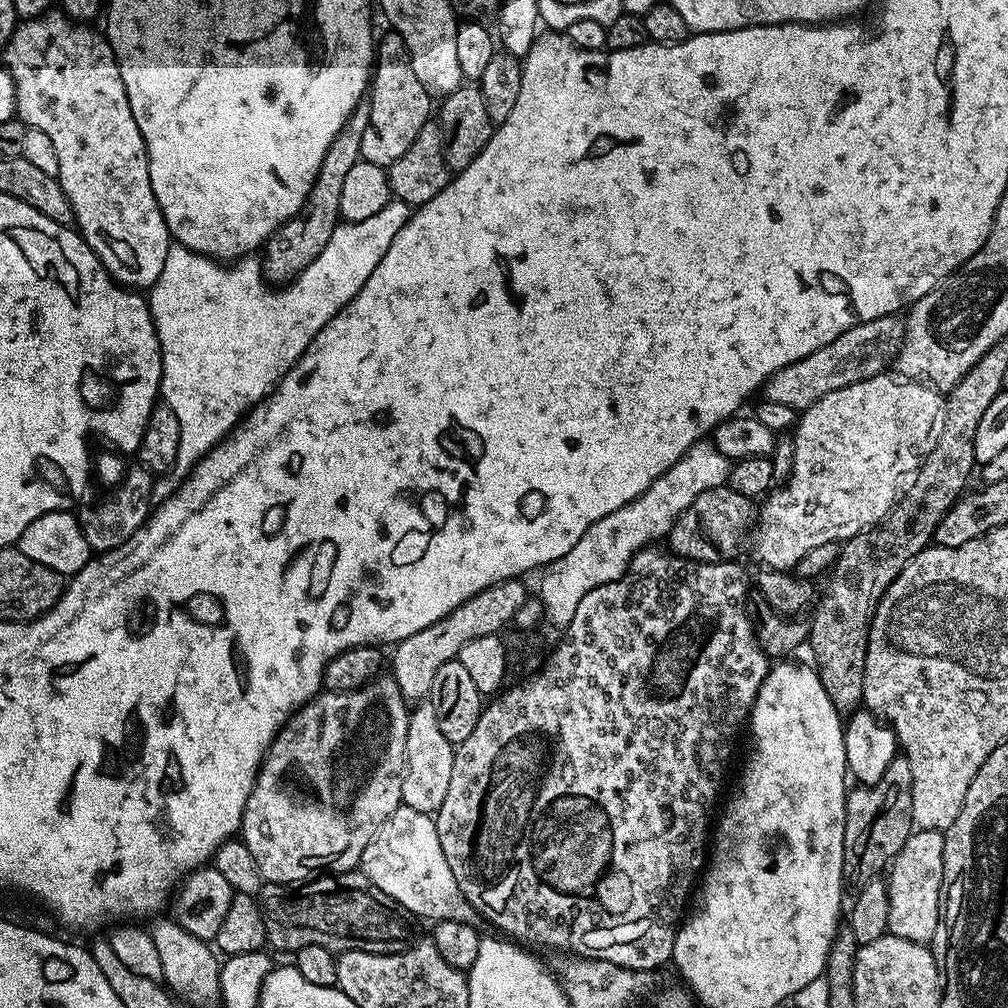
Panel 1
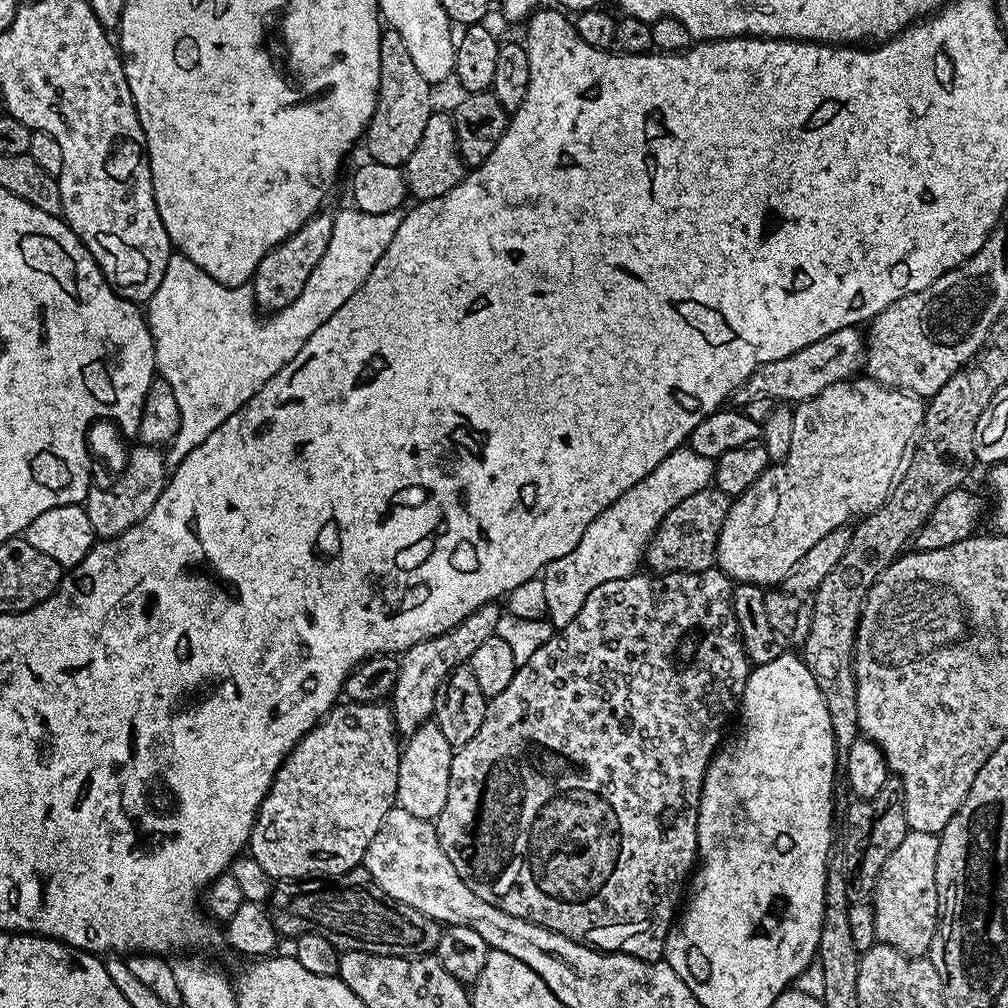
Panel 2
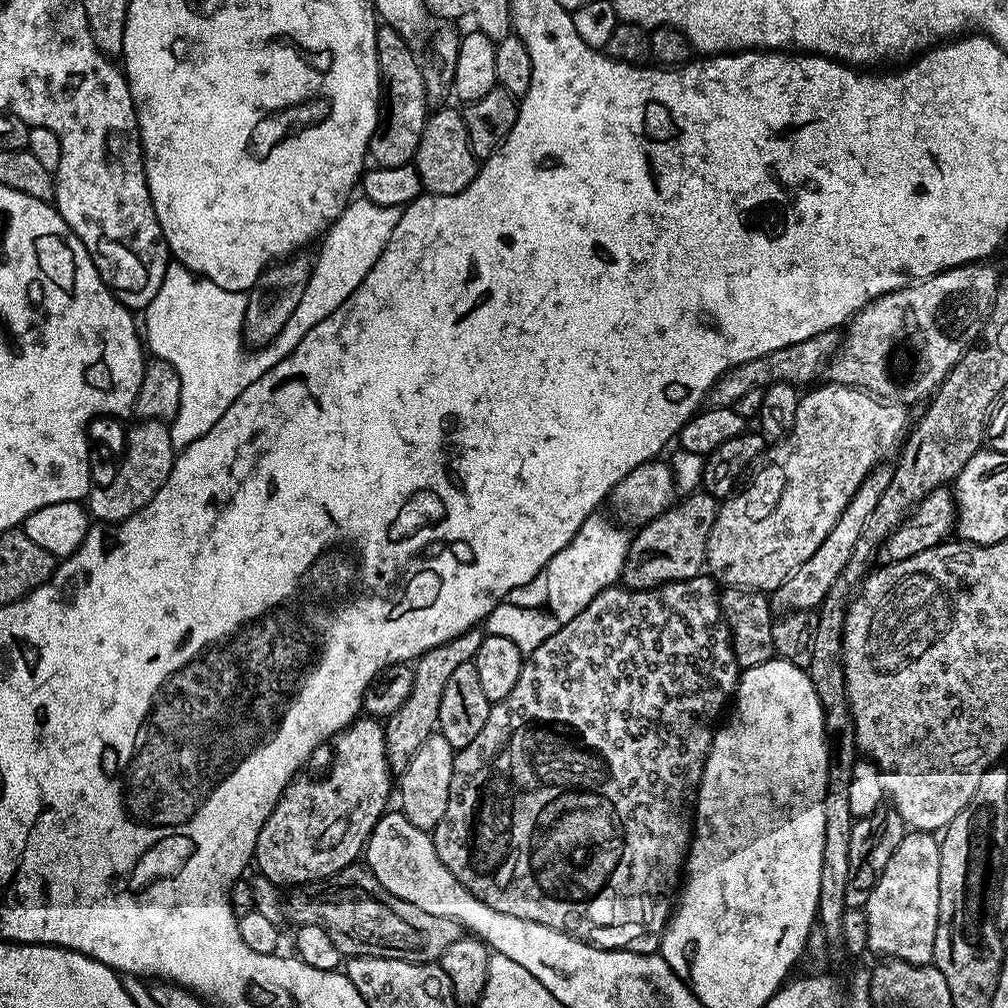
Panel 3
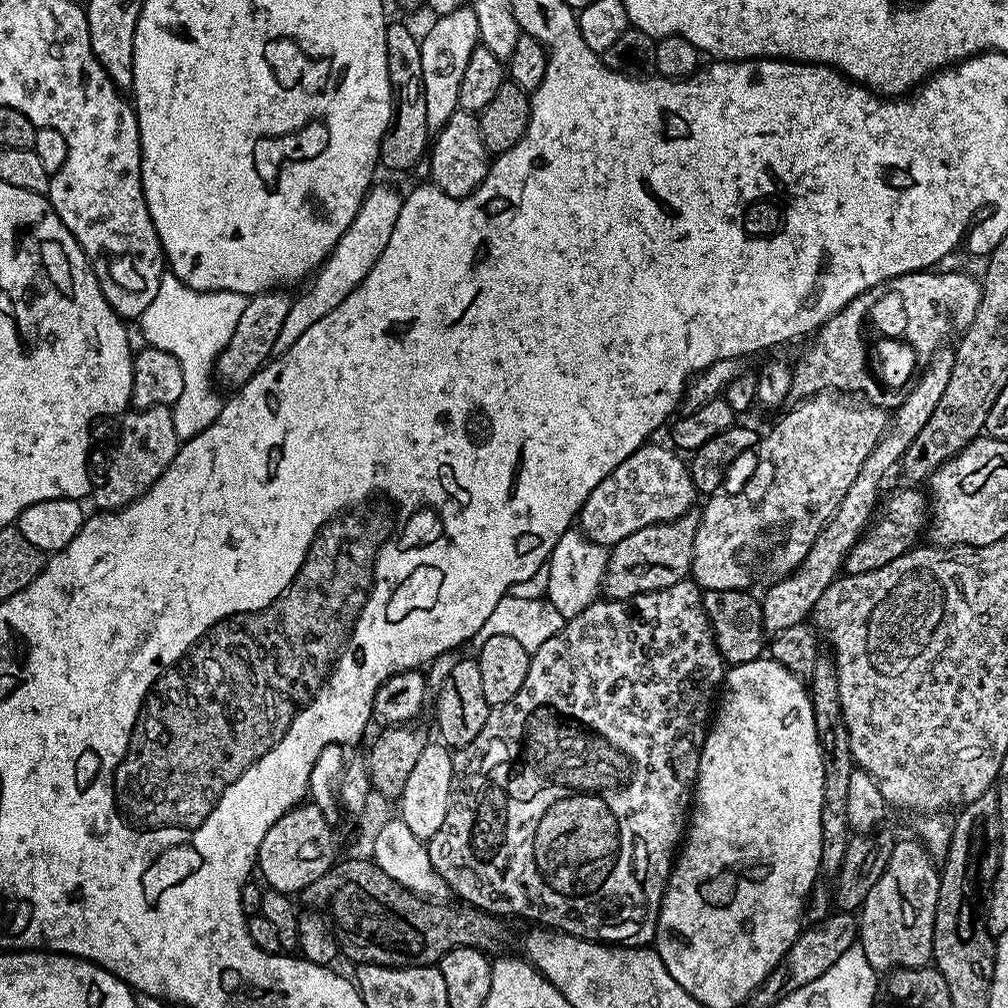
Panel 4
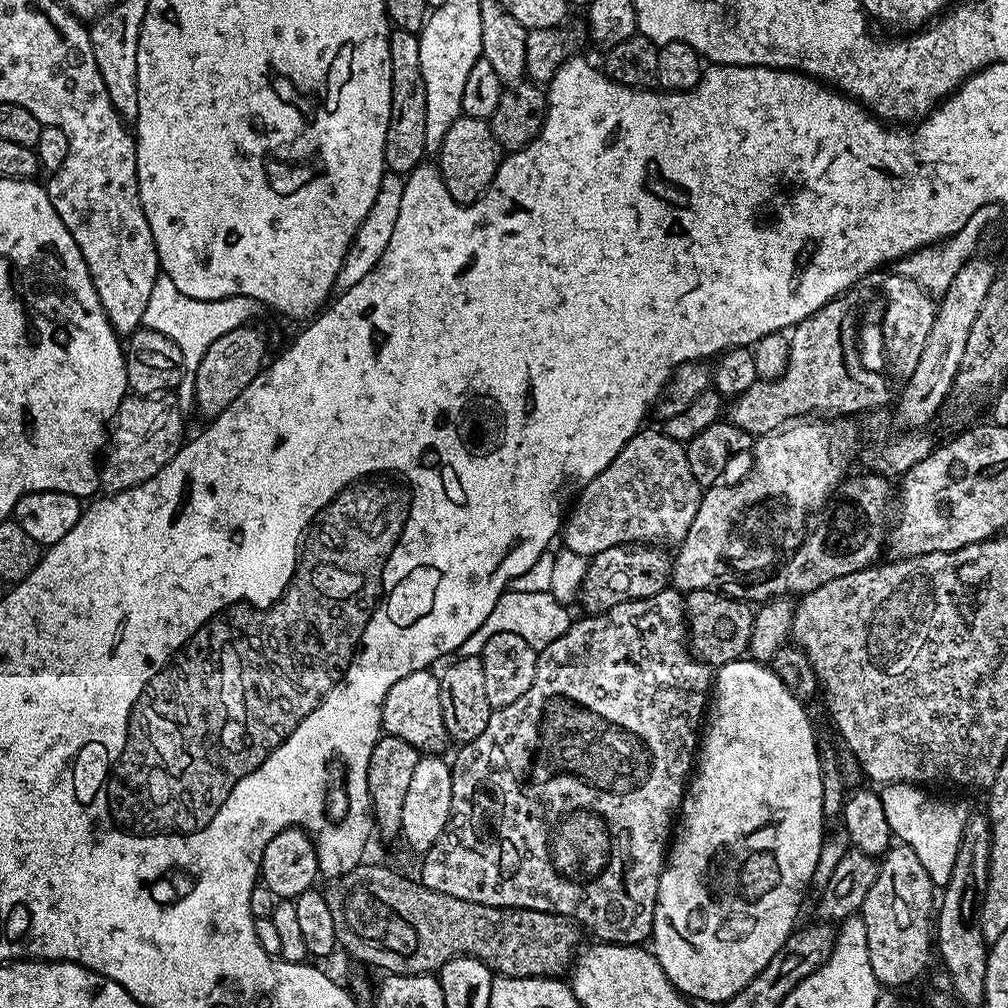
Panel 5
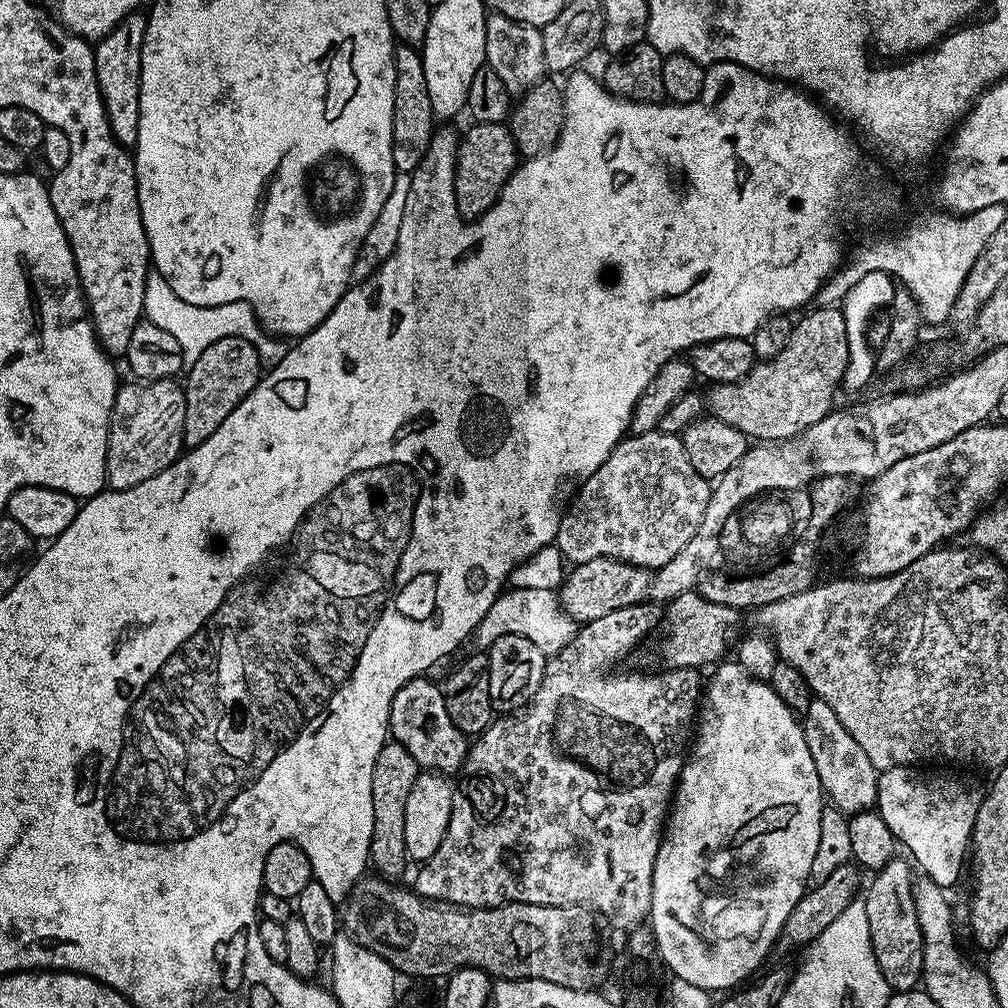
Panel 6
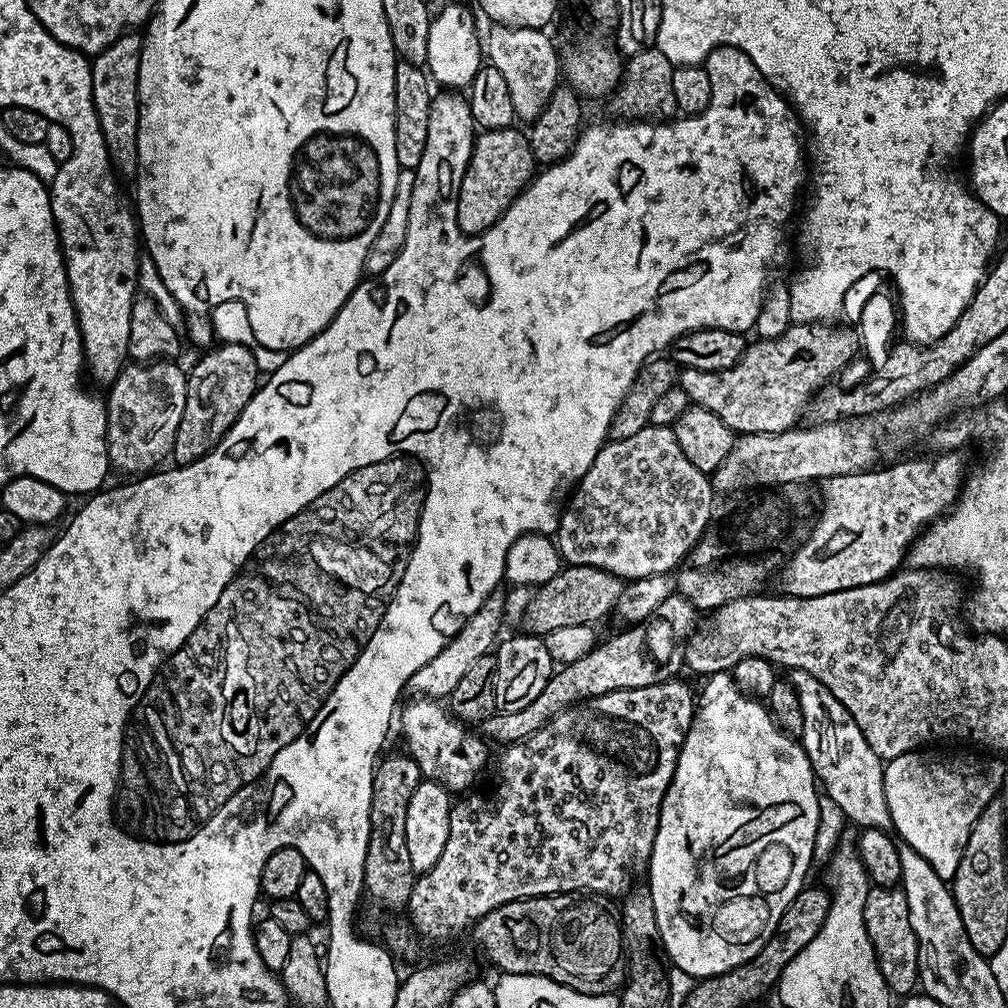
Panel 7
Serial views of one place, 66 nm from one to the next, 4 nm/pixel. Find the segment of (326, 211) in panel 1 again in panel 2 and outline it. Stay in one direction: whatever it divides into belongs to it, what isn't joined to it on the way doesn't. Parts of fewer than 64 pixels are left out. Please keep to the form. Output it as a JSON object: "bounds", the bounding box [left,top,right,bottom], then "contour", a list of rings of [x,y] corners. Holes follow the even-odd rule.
{"bounds":[250,211,333,313],"contour":[[[317,211],[316,215],[310,217],[297,232],[287,236],[278,246],[269,248],[262,262],[258,262],[250,287],[252,297],[256,299],[256,307],[261,313],[280,312],[286,306],[290,306],[290,302],[294,302],[294,298],[302,294],[302,286],[306,286],[306,278],[314,274],[314,266],[322,262],[322,254],[326,254],[326,246],[330,244],[333,217],[331,211],[324,211]]]}

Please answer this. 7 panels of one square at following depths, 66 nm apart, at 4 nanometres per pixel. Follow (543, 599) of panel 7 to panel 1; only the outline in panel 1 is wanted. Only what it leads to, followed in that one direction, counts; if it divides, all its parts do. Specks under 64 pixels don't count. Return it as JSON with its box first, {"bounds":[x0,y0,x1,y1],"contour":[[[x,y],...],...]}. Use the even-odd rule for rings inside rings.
{"bounds":[668,486,757,564],"contour":[[[723,486],[702,491],[679,516],[678,522],[669,532],[668,542],[673,545],[670,546],[675,555],[698,561],[700,564],[732,560],[743,544],[745,547],[757,516],[757,505],[732,488]]]}

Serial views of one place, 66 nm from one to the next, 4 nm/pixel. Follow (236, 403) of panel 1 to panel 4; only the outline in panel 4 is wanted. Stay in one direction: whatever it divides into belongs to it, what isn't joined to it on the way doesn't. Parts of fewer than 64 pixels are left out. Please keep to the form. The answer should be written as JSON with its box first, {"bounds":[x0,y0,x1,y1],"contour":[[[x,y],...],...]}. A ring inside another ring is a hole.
{"bounds":[138,186,404,441],"contour":[[[373,186],[368,189],[358,214],[354,214],[354,222],[350,222],[346,234],[338,238],[334,250],[320,265],[308,293],[300,297],[297,295],[293,299],[290,314],[286,322],[282,322],[282,334],[278,334],[277,349],[283,350],[294,346],[294,342],[298,342],[298,338],[302,338],[302,334],[306,334],[306,330],[310,330],[310,326],[318,322],[318,318],[330,314],[330,310],[334,310],[334,306],[338,306],[342,298],[349,296],[358,286],[358,282],[362,282],[362,278],[370,274],[370,266],[378,262],[382,250],[386,250],[386,242],[390,242],[390,234],[394,234],[398,210],[402,210],[403,201],[404,196],[392,188]],[[165,274],[160,279],[158,294],[154,294],[154,302],[150,302],[138,318],[143,343],[174,354],[178,366],[182,366],[182,394],[178,402],[171,405],[177,441],[194,438],[218,418],[222,400],[212,389],[216,359],[226,342],[230,342],[234,326],[238,326],[241,307],[242,297],[236,292],[199,292],[186,286],[177,276]]]}

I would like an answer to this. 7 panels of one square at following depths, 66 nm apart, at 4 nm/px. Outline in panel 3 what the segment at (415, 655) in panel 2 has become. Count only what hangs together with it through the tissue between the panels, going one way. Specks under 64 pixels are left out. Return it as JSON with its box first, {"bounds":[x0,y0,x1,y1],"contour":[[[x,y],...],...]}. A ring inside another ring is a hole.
{"bounds":[383,627,485,773],"contour":[[[469,627],[468,631],[462,632],[458,638],[446,640],[442,646],[430,648],[415,661],[412,668],[412,689],[406,702],[402,702],[402,706],[398,706],[398,710],[383,721],[388,766],[393,773],[405,772],[415,751],[429,735],[437,731],[440,723],[438,710],[442,706],[442,690],[446,690],[446,682],[450,674],[458,670],[458,666],[475,661],[476,651],[478,646],[482,646],[484,637],[485,633],[479,627]]]}

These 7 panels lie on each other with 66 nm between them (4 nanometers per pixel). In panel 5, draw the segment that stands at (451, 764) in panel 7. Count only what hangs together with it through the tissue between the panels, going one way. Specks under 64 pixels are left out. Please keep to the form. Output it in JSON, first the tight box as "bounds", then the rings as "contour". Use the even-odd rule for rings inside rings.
{"bounds":[380,666,450,754],"contour":[[[424,666],[417,672],[405,672],[381,699],[380,727],[387,735],[402,738],[402,742],[410,742],[422,754],[443,753],[443,748],[450,744],[450,737],[446,722],[442,722],[440,676]]]}

